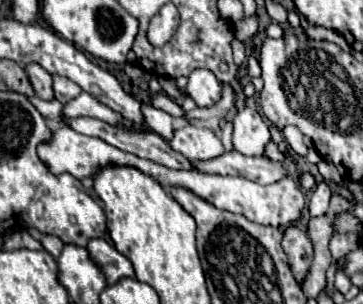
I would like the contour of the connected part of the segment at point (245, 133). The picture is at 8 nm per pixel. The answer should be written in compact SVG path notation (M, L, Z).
M244 108L236 114L236 118L233 119L233 134L232 134L232 143L233 147L242 152L244 156L262 156L264 152L264 146L270 142L270 130L268 126L264 124L262 116L258 114L254 108Z

